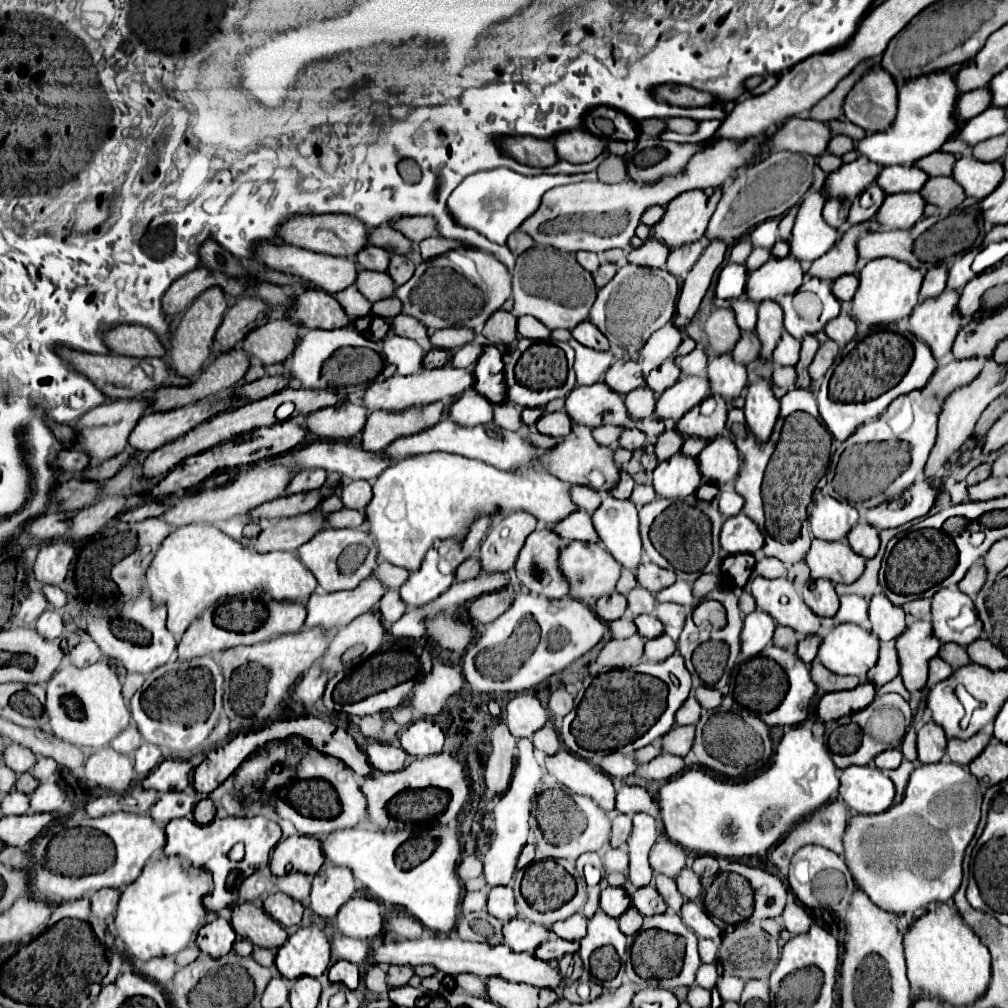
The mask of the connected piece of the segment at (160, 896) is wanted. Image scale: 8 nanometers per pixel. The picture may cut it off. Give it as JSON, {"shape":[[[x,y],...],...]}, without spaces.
{"shape":[[[161,853],[153,855],[151,863],[147,863],[143,873],[121,893],[115,917],[115,923],[119,927],[119,943],[123,945],[123,949],[129,949],[131,957],[141,961],[149,961],[151,957],[177,955],[191,941],[195,941],[201,925],[207,923],[209,911],[203,909],[203,897],[207,897],[211,889],[213,889],[211,873],[207,873],[205,869],[195,869],[189,863],[183,863],[181,857],[165,857]]]}

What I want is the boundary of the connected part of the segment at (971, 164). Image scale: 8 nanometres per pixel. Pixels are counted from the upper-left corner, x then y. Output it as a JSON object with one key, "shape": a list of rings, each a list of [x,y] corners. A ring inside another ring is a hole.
{"shape":[[[959,157],[953,169],[953,179],[965,189],[967,197],[985,199],[1003,179],[1003,163],[983,163],[975,157]]]}

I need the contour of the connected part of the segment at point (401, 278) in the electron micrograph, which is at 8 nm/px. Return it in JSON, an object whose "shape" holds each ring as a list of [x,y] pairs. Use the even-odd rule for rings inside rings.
{"shape":[[[393,255],[391,257],[391,265],[389,265],[387,273],[391,275],[391,279],[395,281],[397,287],[407,283],[409,275],[413,275],[413,271],[415,271],[415,265],[409,257],[405,257],[405,255]]]}

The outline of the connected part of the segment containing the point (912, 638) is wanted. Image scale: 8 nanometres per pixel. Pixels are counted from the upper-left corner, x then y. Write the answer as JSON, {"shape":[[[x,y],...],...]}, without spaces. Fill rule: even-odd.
{"shape":[[[917,621],[903,635],[897,637],[897,653],[901,663],[901,677],[905,689],[915,695],[927,683],[929,661],[937,657],[941,641],[933,635],[931,623]]]}

